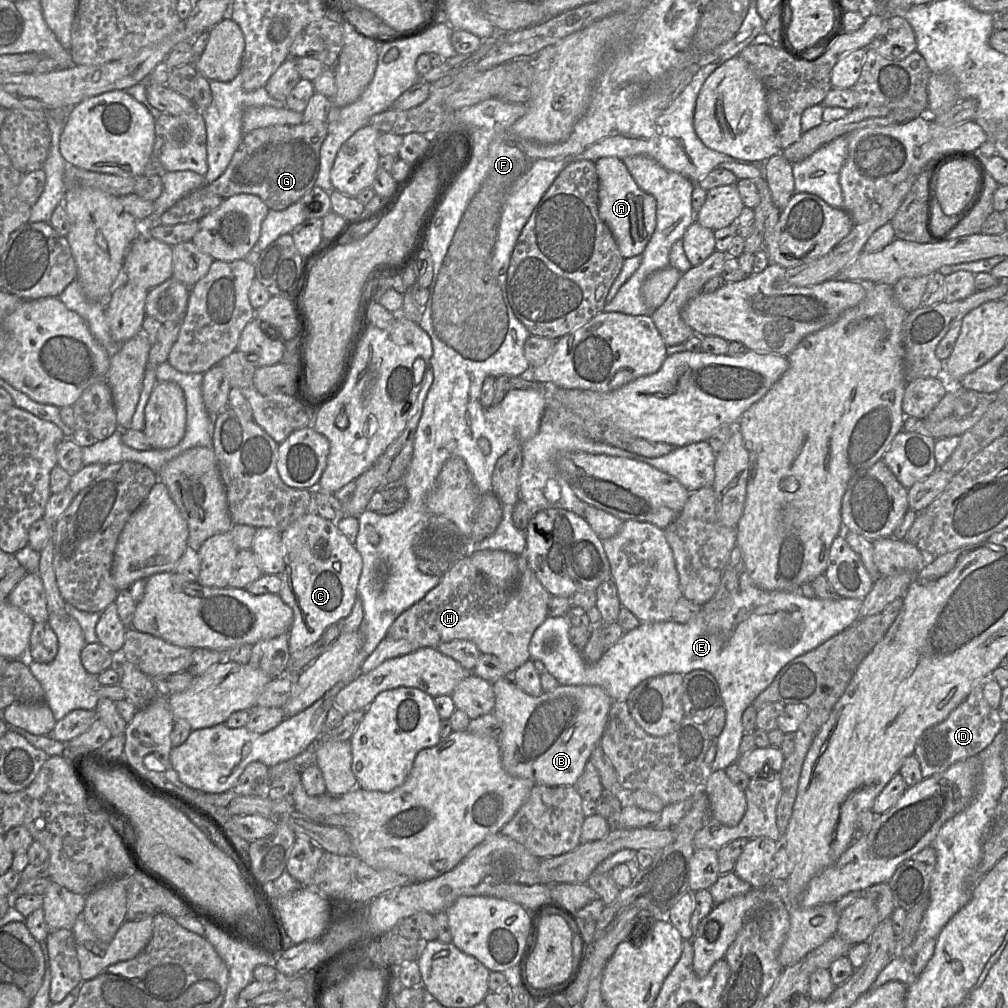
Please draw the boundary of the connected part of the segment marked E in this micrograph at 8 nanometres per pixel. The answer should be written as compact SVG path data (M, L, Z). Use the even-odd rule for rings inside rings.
M744 571L744 573L739 574L739 589L737 593L731 598L729 603L722 609L718 610L715 613L705 613L703 608L701 611L691 618L686 623L677 623L673 620L666 620L660 622L641 622L636 628L626 631L621 638L610 648L606 649L601 658L595 663L587 663L582 656L581 650L570 642L569 639L569 628L571 624L565 617L565 615L559 616L548 616L534 631L530 643L529 643L529 654L530 659L537 659L543 662L547 671L552 674L559 684L561 685L596 685L603 688L606 693L611 697L613 701L627 700L630 692L642 681L647 678L659 676L663 674L669 673L680 673L687 674L693 670L701 669L710 672L718 682L720 693L721 693L721 702L726 711L726 722L725 726L721 732L721 734L713 740L715 743L717 752L713 763L710 767L707 767L708 775L716 770L725 770L729 765L736 763L739 758L739 747L741 740L744 735L744 728L742 724L742 715L745 709L750 706L755 698L764 691L774 680L775 676L778 672L791 660L796 657L811 651L833 637L834 635L844 631L846 628L850 627L856 620L859 618L859 614L863 605L863 599L859 598L844 598L841 597L837 600L831 599L821 599L818 597L807 598L802 594L798 594L797 591L767 591L753 585L750 577Z

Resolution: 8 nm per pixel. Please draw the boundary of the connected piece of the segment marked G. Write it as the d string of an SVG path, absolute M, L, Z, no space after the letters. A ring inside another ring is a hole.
M327 121L255 129L243 135L226 170L217 180L206 184L206 188L222 199L252 194L261 198L269 209L284 210L314 187L320 169L320 149L327 134Z

